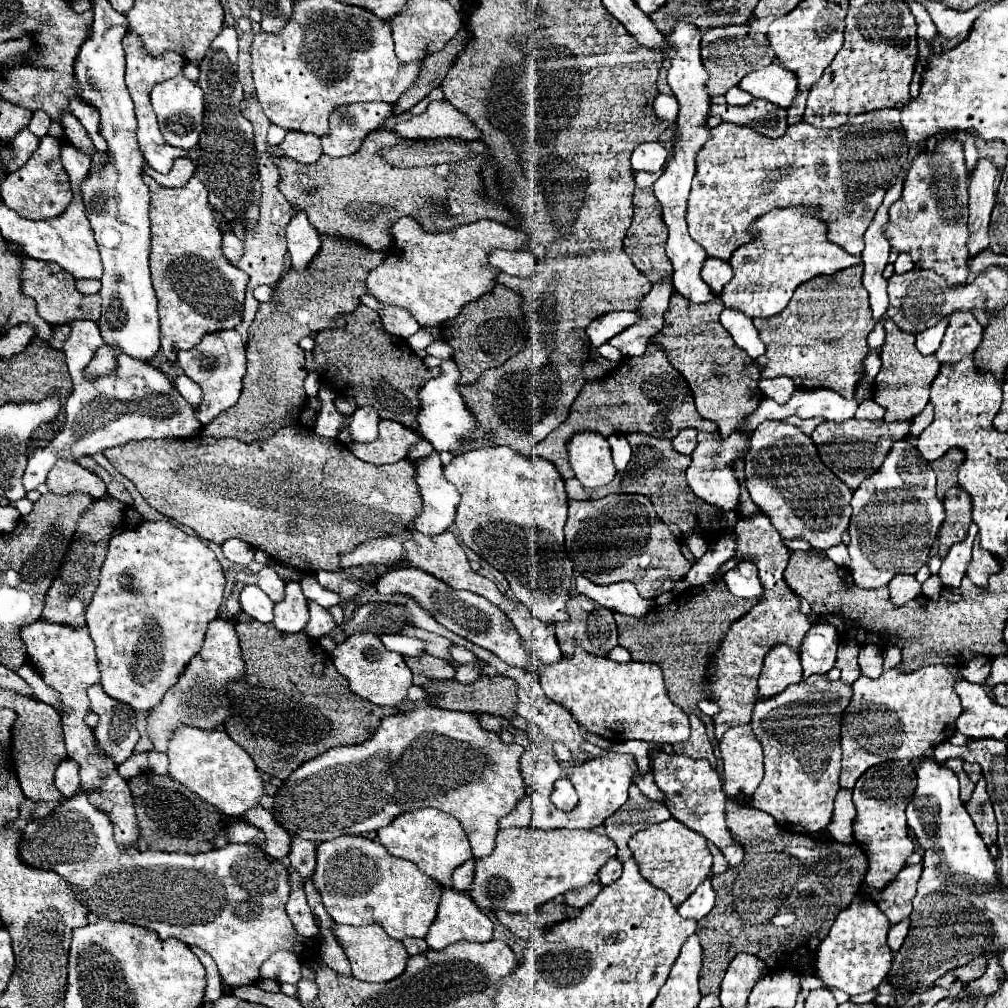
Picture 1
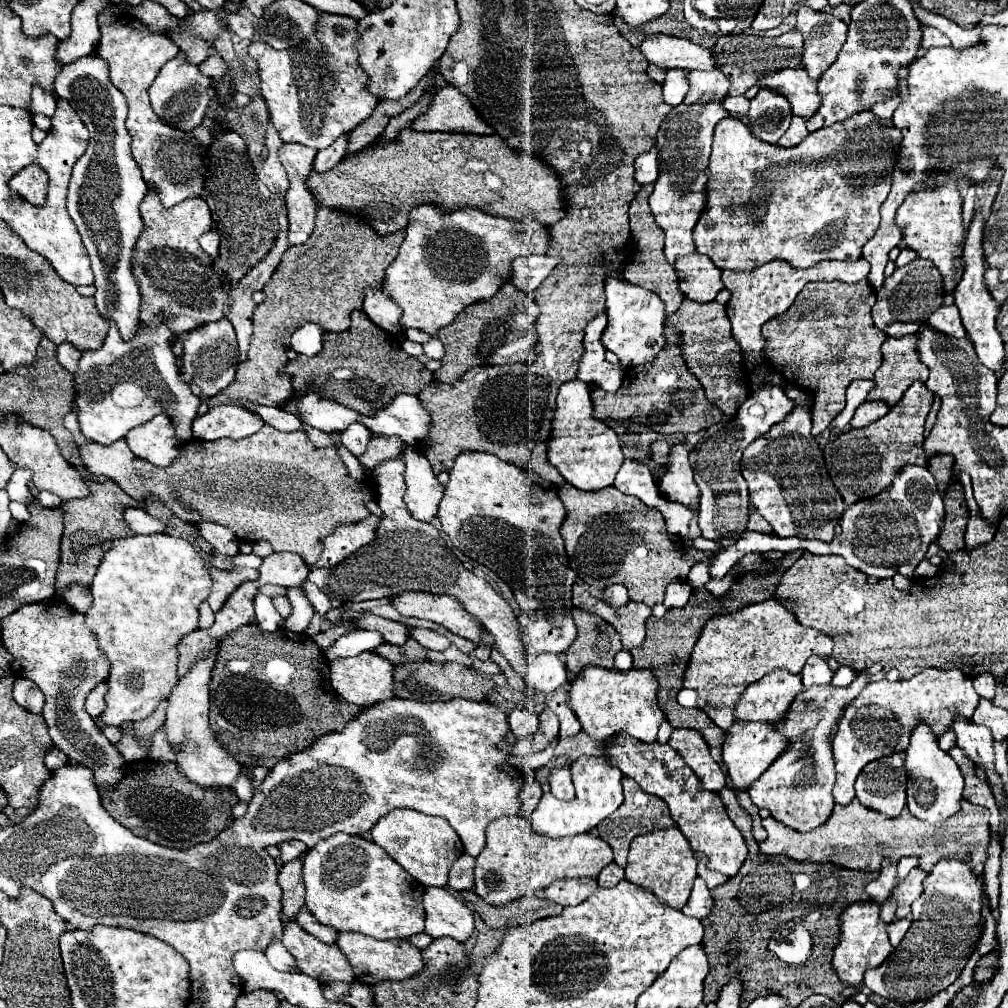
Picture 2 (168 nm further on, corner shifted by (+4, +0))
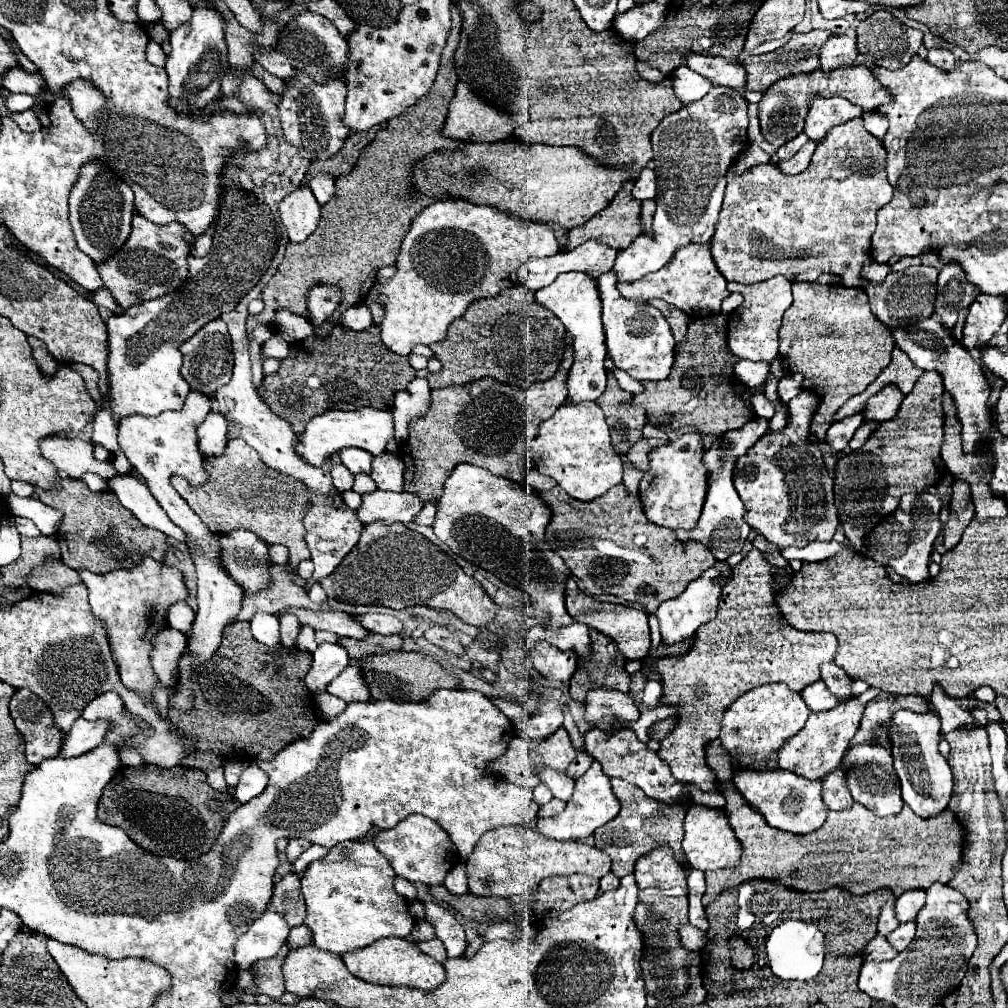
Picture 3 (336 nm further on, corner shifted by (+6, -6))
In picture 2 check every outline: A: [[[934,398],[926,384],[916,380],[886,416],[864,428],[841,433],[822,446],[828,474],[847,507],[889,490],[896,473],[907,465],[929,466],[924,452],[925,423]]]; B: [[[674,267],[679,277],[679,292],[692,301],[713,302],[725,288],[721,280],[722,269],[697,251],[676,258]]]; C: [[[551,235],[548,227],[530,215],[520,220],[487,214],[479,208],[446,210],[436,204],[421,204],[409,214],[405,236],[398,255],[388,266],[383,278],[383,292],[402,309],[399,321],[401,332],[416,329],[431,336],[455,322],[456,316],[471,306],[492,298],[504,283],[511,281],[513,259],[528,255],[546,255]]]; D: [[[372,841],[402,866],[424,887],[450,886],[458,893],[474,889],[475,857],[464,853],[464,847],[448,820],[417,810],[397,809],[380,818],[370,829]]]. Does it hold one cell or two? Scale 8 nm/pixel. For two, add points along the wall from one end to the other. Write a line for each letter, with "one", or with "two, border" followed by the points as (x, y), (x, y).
A: one
B: one
C: one
D: two, border (463, 852), (449, 866), (446, 879), (447, 884)

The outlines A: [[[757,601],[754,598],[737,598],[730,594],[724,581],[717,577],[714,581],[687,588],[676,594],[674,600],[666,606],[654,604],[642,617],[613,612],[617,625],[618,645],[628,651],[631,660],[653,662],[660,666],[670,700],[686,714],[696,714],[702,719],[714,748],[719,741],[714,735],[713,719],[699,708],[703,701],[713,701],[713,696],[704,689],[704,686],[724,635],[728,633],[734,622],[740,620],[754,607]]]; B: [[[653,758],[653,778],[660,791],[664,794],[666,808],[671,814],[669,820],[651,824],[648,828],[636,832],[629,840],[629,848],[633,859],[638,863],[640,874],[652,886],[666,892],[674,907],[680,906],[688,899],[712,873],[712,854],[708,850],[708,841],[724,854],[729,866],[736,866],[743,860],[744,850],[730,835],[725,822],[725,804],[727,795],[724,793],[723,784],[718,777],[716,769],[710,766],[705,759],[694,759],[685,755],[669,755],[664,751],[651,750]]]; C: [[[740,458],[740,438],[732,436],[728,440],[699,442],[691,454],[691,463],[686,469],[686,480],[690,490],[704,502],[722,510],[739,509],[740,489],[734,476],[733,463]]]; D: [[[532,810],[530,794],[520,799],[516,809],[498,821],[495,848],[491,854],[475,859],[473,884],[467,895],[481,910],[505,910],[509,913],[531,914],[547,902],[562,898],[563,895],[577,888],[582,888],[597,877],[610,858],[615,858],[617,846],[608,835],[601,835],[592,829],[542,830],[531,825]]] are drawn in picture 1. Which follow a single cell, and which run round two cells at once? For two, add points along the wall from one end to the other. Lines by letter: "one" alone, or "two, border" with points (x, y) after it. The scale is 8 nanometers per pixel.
A: one
B: two, border (671, 817), (679, 819), (688, 827), (697, 831), (707, 841)
C: one
D: two, border (530, 825), (514, 827), (498, 829)

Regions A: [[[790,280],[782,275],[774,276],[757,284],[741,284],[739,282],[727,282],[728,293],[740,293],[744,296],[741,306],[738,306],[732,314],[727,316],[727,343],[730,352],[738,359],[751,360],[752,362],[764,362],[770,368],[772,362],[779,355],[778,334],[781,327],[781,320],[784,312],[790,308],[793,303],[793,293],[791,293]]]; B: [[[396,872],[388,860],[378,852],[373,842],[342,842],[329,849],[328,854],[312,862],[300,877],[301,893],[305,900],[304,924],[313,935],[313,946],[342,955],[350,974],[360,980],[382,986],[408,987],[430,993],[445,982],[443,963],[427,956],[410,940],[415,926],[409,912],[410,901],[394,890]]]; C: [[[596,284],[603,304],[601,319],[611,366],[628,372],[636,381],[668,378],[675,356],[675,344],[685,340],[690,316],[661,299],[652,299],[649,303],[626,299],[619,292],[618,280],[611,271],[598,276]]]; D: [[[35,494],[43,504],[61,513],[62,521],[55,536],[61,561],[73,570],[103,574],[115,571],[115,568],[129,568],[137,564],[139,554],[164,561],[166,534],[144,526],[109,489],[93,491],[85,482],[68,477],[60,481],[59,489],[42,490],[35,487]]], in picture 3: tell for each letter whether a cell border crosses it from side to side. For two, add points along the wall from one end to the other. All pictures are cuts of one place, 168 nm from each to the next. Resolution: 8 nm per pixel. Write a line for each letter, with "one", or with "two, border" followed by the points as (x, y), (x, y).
A: one
B: two, border (409, 938), (381, 937), (366, 946), (347, 951), (342, 955)
C: two, border (649, 303), (663, 315), (673, 338), (677, 342)
D: one

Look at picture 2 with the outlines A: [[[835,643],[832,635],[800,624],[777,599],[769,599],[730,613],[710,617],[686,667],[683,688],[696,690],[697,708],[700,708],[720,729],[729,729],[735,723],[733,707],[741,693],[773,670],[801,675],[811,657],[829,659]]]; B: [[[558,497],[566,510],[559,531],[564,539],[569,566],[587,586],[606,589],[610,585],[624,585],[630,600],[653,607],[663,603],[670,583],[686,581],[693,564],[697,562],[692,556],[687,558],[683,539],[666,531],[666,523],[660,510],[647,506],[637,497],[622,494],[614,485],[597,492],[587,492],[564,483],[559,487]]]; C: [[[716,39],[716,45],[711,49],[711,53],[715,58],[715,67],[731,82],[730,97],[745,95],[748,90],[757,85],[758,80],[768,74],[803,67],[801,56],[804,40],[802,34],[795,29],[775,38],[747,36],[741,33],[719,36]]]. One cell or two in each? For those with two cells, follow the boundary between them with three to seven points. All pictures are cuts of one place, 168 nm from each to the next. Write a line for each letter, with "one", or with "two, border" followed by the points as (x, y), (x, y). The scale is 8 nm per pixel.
A: one
B: one
C: one

